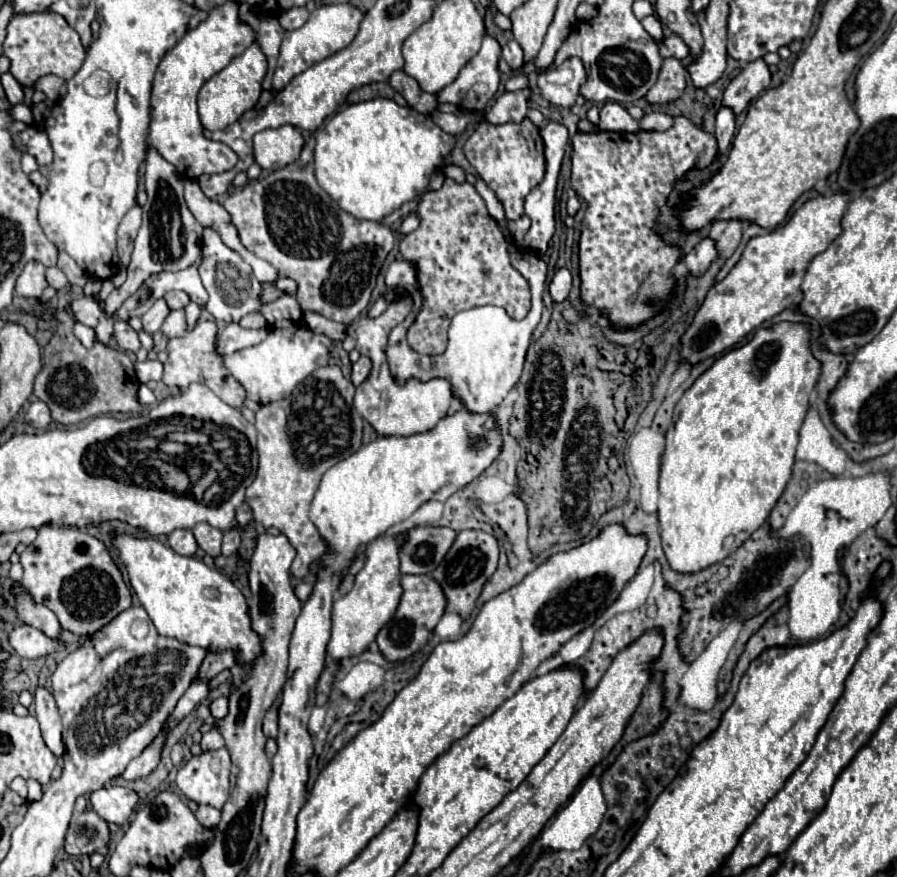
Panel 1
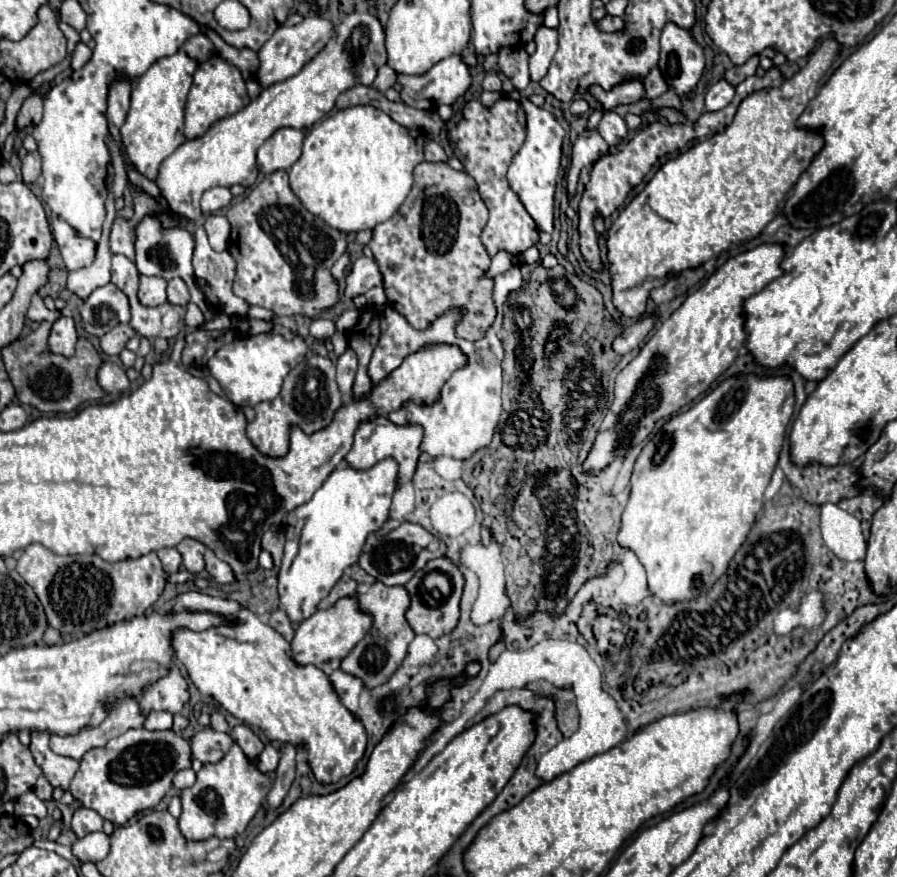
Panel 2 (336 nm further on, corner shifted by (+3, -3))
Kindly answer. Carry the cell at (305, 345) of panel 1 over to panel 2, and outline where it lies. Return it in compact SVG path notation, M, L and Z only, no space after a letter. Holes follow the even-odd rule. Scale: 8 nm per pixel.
M256 334L256 336L240 336L234 342L220 348L210 360L208 368L210 374L220 382L224 394L232 400L236 406L256 406L264 400L274 400L280 394L284 376L300 364L300 360L306 358L308 346L306 342L296 336L292 340L286 340L280 334Z

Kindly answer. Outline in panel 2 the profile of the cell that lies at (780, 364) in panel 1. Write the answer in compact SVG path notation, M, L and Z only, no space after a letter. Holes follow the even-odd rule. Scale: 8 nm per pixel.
M732 376L688 412L672 416L642 448L630 480L632 490L622 514L618 542L638 554L648 574L648 590L662 602L686 602L710 590L744 544L756 514L764 506L764 490L778 464L794 402L790 376Z

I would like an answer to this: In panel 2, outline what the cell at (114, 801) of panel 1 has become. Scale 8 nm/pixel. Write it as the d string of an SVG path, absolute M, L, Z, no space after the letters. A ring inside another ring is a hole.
M128 730L112 738L104 748L90 750L80 760L80 770L70 782L70 792L84 808L96 810L112 824L126 824L134 814L154 808L172 788L174 772L190 766L190 742L172 730Z

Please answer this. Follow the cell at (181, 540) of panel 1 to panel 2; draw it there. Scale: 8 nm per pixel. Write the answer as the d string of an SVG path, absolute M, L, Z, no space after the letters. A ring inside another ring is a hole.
M176 548L158 550L158 558L160 558L160 562L162 562L162 566L164 566L164 570L168 574L176 572L180 568L180 564L182 564L182 556L180 556L180 552Z

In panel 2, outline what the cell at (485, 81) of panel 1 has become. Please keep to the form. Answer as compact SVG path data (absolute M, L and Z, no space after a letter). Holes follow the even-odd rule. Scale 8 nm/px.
M450 56L442 62L438 62L436 66L432 66L422 76L398 74L398 82L402 84L402 90L400 90L402 102L406 102L408 106L418 108L418 110L432 110L432 108L438 108L442 104L454 104L456 98L464 96L472 86L472 74L470 74L470 68L462 56Z

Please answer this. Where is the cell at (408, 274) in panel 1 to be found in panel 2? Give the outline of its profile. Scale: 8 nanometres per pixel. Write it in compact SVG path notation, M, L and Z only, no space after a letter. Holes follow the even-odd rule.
M358 258L352 264L352 272L346 278L346 290L344 294L348 298L366 294L370 288L374 286L382 286L382 276L380 276L380 268L376 264L374 258Z

